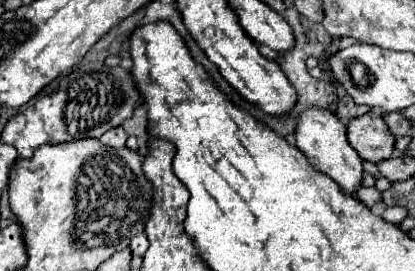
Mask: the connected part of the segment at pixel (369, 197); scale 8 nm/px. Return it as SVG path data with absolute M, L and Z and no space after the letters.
M361 187L361 189L359 189L359 193L357 193L357 199L359 199L363 205L367 205L369 209L373 209L373 207L375 207L375 203L379 203L379 201L381 201L381 193L379 193L375 187L371 187L371 189Z

